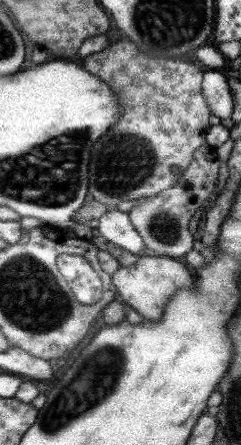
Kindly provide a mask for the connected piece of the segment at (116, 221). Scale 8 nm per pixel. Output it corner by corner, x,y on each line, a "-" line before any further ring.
116,208
106,211
99,218
97,229
107,241
133,253
133,255
142,255
141,251
145,252
142,237
134,229
128,213

